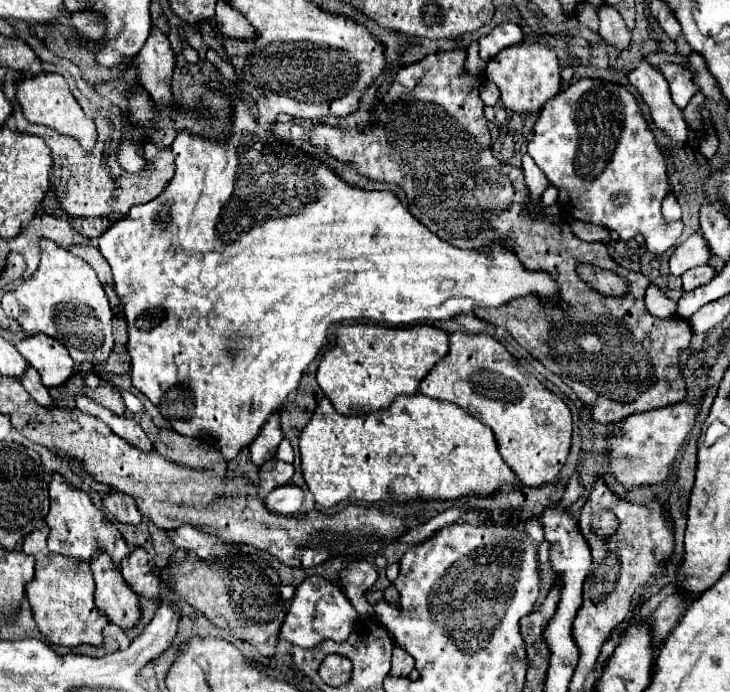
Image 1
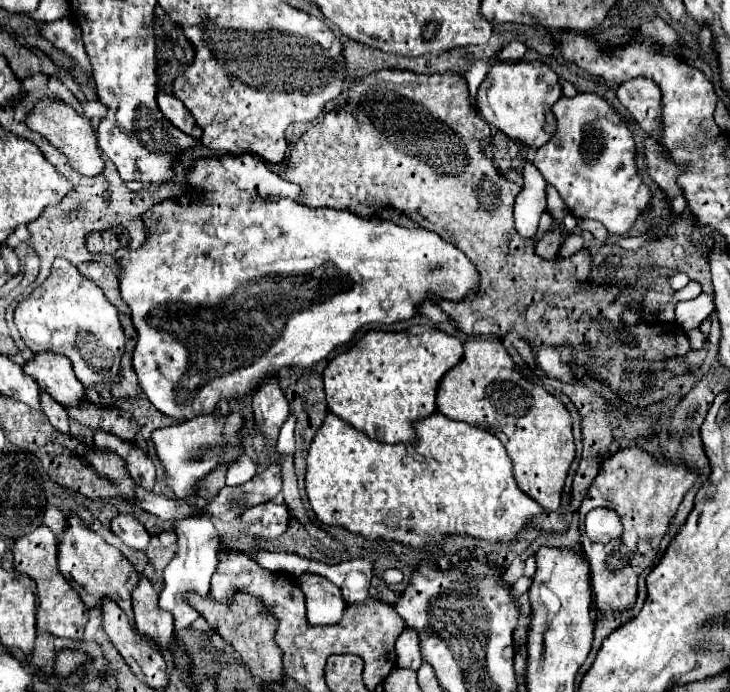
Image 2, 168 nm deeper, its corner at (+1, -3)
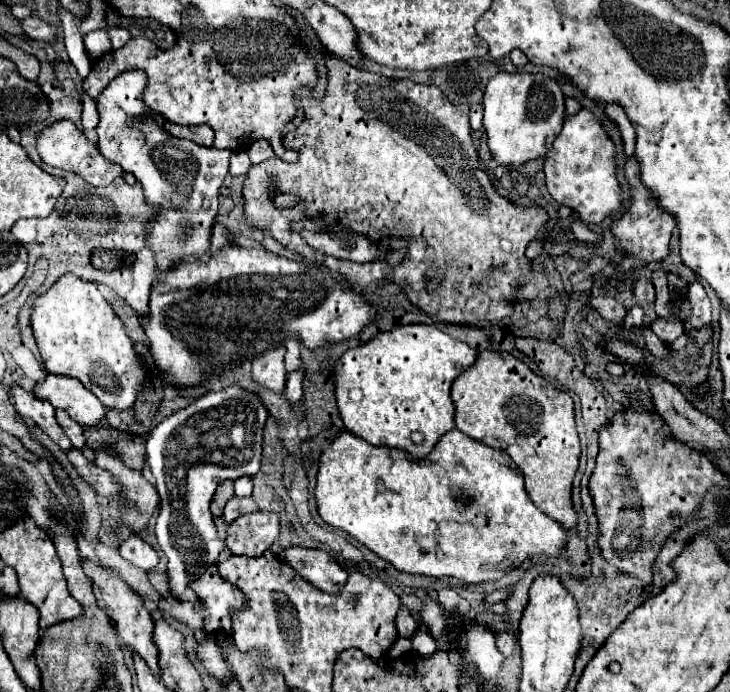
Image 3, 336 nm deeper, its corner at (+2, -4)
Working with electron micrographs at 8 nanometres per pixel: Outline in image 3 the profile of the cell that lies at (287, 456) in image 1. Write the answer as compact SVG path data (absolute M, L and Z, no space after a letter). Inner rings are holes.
M294 373L288 377L288 385L286 385L286 399L290 405L300 403L302 399L302 373Z

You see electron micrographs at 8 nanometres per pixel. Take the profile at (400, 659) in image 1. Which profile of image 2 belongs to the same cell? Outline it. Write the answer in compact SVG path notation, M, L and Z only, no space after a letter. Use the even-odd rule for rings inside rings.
M405 628L405 630L401 632L401 636L397 638L395 652L397 652L397 666L399 666L399 668L419 670L423 658L421 658L421 650L419 650L417 630Z

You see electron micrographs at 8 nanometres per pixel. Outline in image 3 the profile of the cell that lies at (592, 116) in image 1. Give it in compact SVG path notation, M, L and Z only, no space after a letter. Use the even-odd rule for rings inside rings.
M590 109L566 115L562 133L544 155L544 177L548 193L580 215L584 223L602 223L622 209L622 189L616 177L616 145Z

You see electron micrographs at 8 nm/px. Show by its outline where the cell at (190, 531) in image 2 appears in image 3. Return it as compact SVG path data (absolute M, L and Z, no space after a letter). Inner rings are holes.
M226 387L224 391L208 391L198 397L188 407L158 423L148 435L146 461L152 467L156 489L160 493L156 537L168 557L168 589L178 603L190 603L198 611L204 607L198 595L190 589L190 575L198 569L218 565L222 553L228 551L218 537L210 501L224 479L234 481L242 475L258 473L266 419L268 411L256 395L238 387ZM202 547L208 547L206 559ZM200 559L206 563L200 563Z

